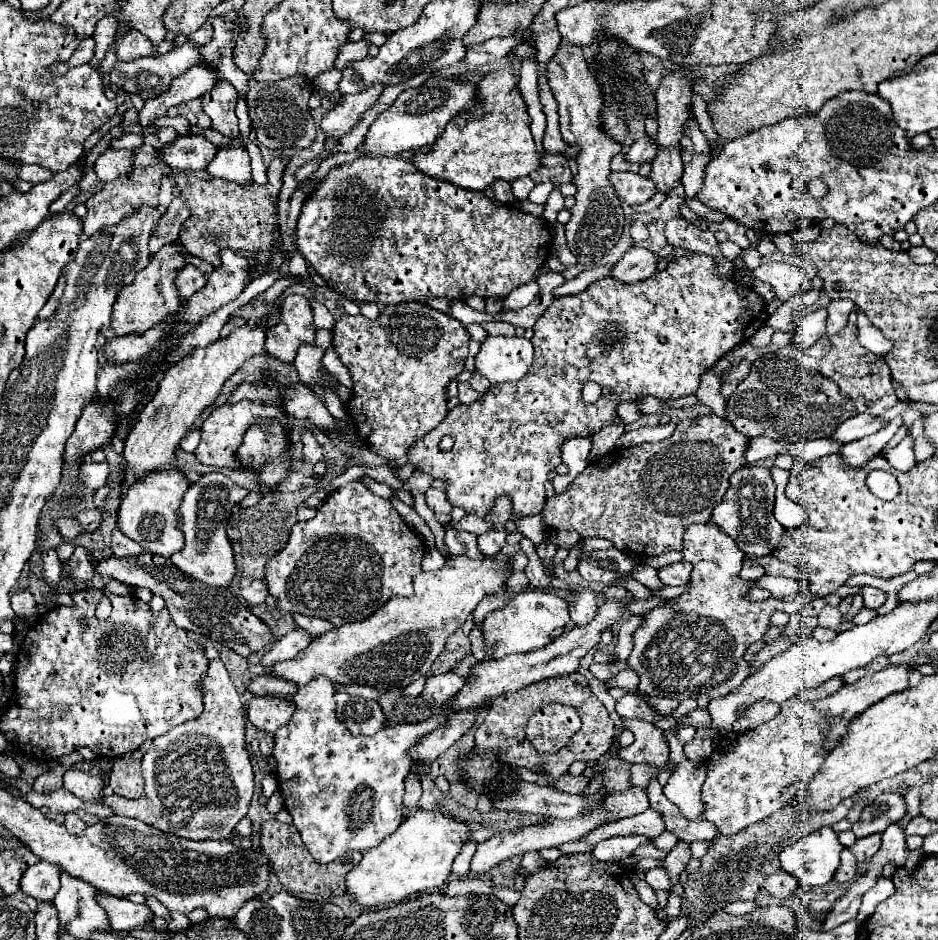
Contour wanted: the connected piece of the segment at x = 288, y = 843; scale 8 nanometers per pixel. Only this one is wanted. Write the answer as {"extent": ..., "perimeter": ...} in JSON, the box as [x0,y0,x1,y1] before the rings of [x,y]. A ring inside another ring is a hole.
{"extent":[258,819,356,901],"perimeter":[[[276,819],[264,821],[260,825],[258,833],[260,833],[260,847],[270,857],[274,875],[280,879],[280,883],[284,885],[284,889],[288,893],[292,893],[294,897],[306,899],[306,901],[320,901],[320,899],[330,899],[330,897],[346,893],[344,877],[356,865],[352,855],[346,853],[346,855],[342,855],[342,859],[336,859],[336,861],[332,861],[328,865],[320,865],[306,851],[296,827],[294,825],[284,825],[284,823],[276,821]]]}

